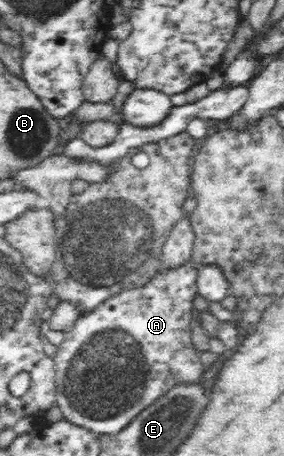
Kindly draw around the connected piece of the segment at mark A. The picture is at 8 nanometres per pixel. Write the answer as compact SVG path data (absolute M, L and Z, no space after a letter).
M186 260L177 266L164 266L155 272L152 279L149 279L142 287L124 288L121 292L102 300L102 303L99 303L98 307L81 314L71 327L71 330L65 333L65 339L60 343L56 355L53 357L56 366L57 405L65 421L79 427L79 429L91 431L91 433L98 436L115 434L123 427L126 427L127 423L130 423L130 420L134 419L144 408L152 405L152 403L156 403L157 399L162 397L164 392L167 392L174 384L202 380L203 368L202 364L200 364L200 355L198 355L198 350L196 350L194 341L192 341L192 321L197 316L192 301L199 294L198 286L196 285L196 281L198 281L198 269L199 265L196 265L191 260Z

